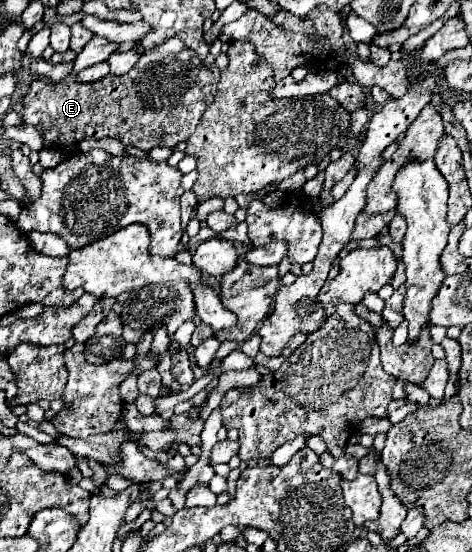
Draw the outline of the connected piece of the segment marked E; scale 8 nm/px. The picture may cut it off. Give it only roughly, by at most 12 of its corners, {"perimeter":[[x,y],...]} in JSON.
{"perimeter":[[180,38],[122,76],[34,80],[46,148],[84,138],[174,148],[220,70]]}

